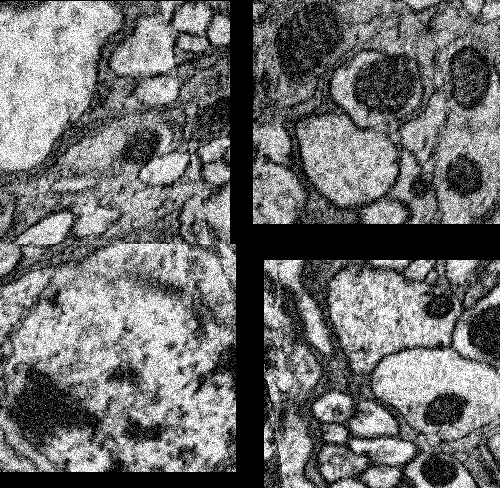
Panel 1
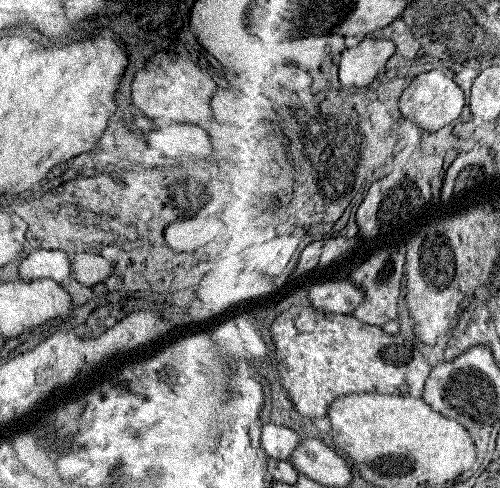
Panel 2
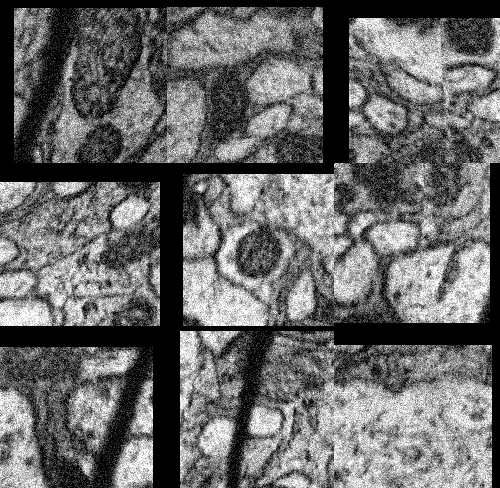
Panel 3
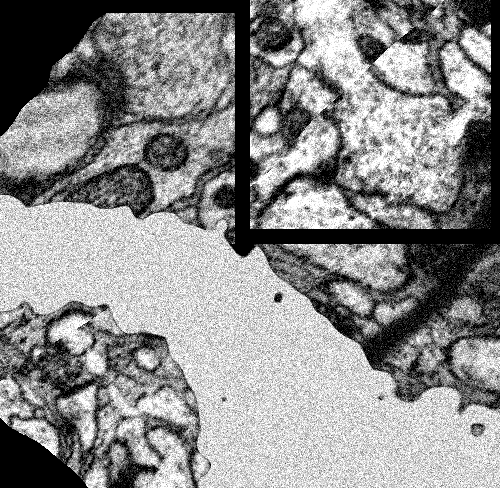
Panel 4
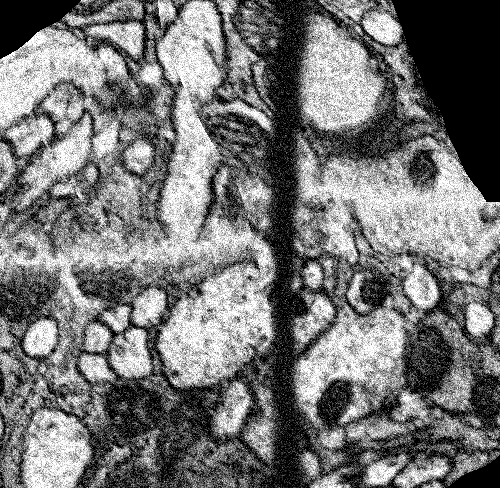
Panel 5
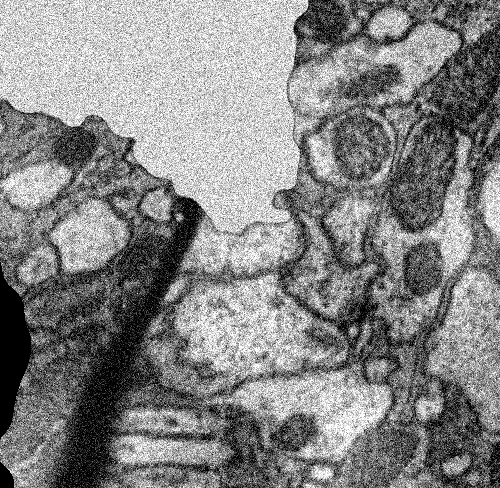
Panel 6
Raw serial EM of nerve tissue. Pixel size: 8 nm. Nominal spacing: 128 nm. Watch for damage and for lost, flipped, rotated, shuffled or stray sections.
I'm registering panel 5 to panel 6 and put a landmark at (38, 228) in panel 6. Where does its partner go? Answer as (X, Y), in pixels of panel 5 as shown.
(13, 469)

